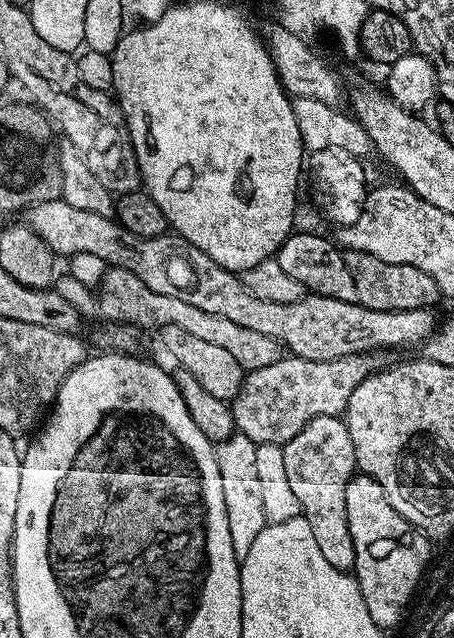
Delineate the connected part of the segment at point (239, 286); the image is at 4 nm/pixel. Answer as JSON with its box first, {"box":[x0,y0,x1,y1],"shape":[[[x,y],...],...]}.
{"box":[25,197,437,361],"shape":[[[61,197],[53,201],[41,201],[26,208],[25,223],[40,235],[41,241],[59,257],[77,253],[93,253],[112,267],[129,269],[153,293],[165,293],[165,297],[177,297],[189,305],[197,305],[204,313],[225,317],[244,329],[254,329],[273,337],[280,348],[286,349],[309,361],[333,361],[337,357],[379,353],[383,347],[415,347],[428,339],[437,329],[435,311],[409,309],[408,311],[378,311],[362,307],[360,303],[337,301],[333,297],[304,294],[301,301],[281,305],[277,301],[261,301],[245,289],[242,278],[236,272],[227,271],[213,257],[201,253],[197,245],[185,241],[180,235],[168,233],[142,239],[125,229],[112,216],[101,213],[85,213],[69,205]]]}

